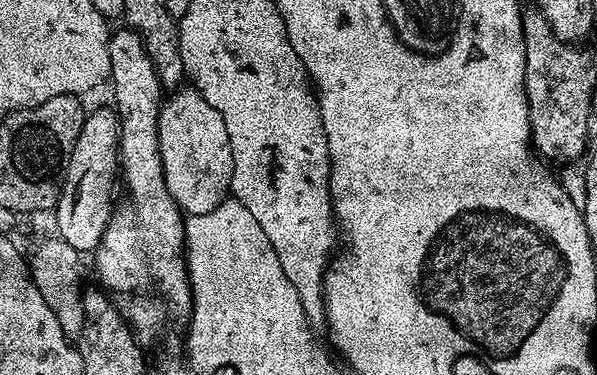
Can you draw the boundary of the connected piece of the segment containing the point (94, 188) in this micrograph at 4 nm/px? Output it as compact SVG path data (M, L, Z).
M111 107L96 108L85 115L78 142L64 171L64 182L60 185L60 197L56 199L54 217L55 231L74 250L81 254L95 253L102 234L112 216L114 199L112 191L118 188L118 169L120 167L120 121Z

